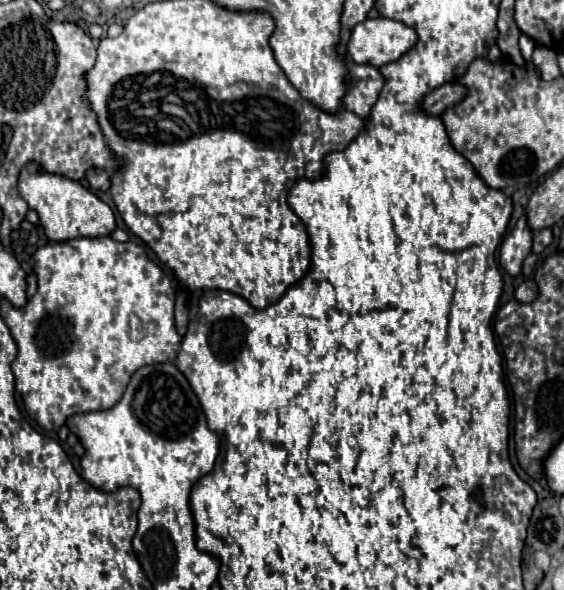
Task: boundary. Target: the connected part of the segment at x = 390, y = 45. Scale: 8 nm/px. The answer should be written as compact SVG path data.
M376 17L358 23L352 29L346 45L354 63L368 63L374 67L400 59L418 41L416 31L400 21Z

